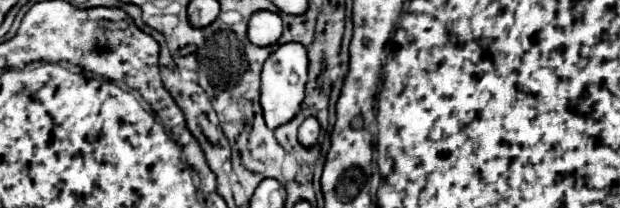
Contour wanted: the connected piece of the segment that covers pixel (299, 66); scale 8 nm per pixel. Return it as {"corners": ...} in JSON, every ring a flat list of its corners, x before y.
{"corners":[[300,43,280,45,264,63,262,69,262,89,260,89,260,105,264,109,264,119,270,129,280,127,296,117,300,105,304,101,304,87,308,81,308,55]]}

